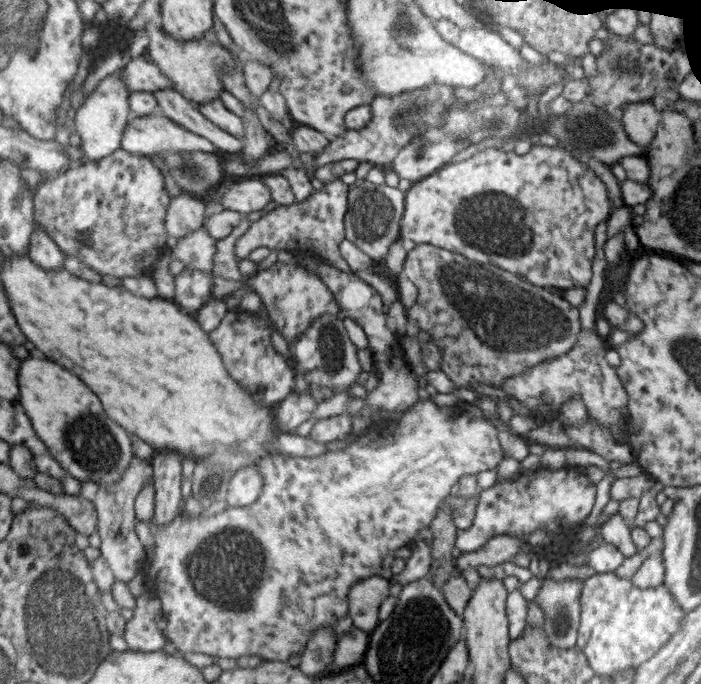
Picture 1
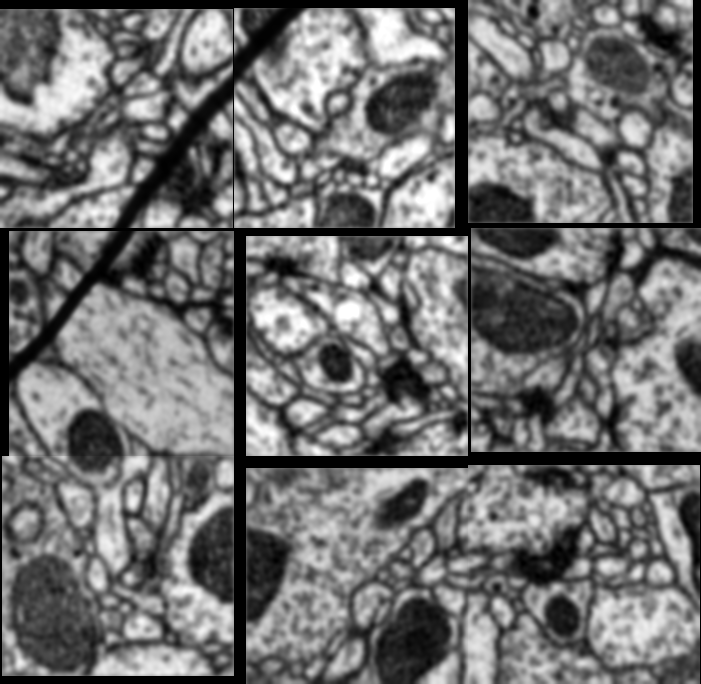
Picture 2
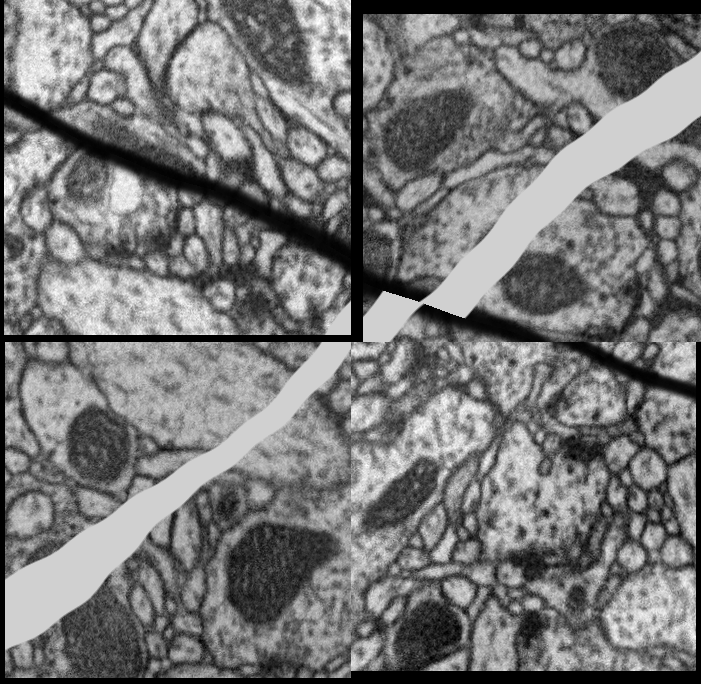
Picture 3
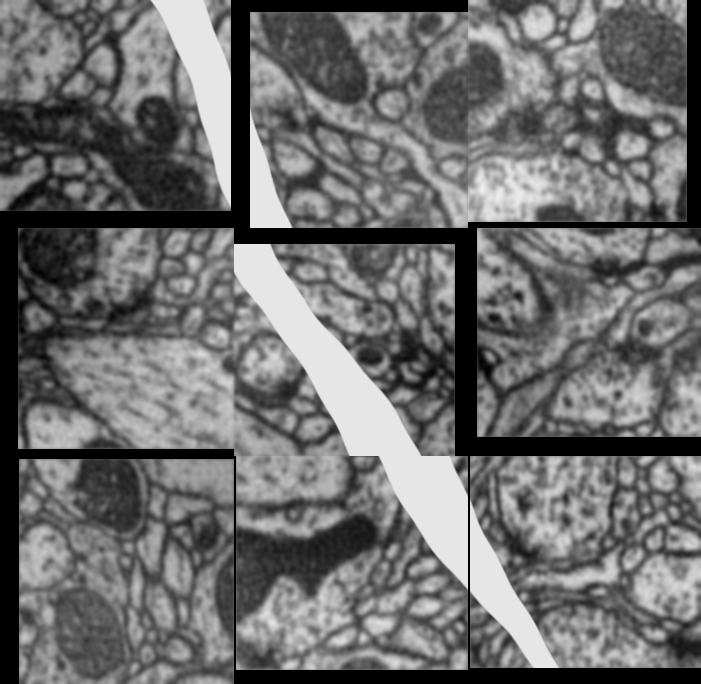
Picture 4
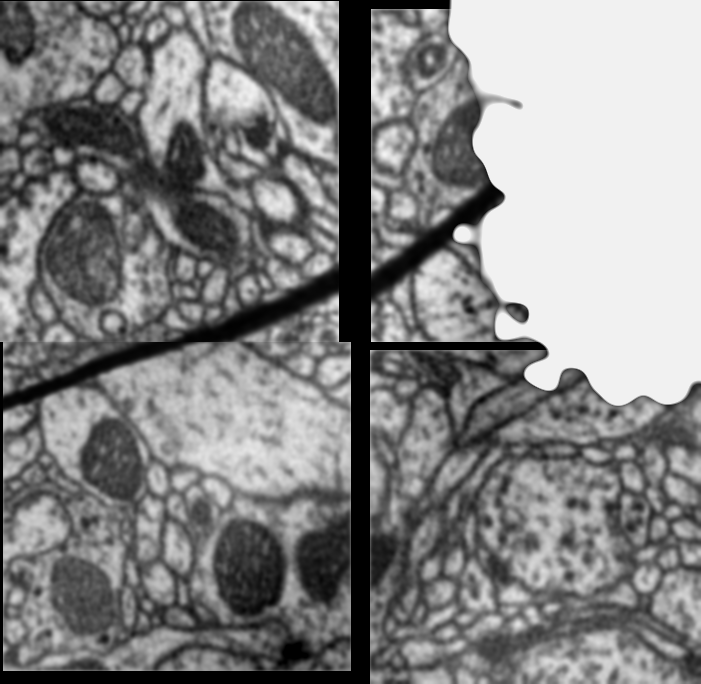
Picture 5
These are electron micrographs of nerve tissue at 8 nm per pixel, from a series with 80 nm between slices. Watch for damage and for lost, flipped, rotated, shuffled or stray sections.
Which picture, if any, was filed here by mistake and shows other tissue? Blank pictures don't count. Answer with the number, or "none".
none

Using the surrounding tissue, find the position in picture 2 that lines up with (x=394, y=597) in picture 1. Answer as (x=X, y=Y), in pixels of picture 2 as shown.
(x=389, y=597)

